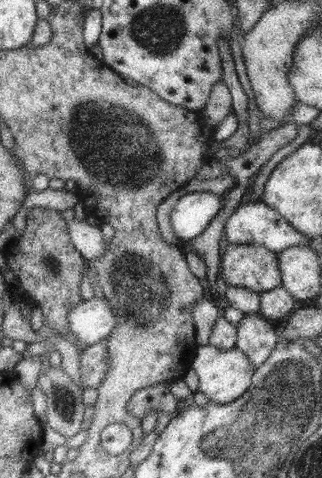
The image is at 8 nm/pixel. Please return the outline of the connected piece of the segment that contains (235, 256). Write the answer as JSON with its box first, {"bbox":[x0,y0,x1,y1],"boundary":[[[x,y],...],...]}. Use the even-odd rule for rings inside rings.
{"bbox":[220,244,283,295],"boundary":[[[228,244],[226,252],[222,255],[220,277],[226,281],[227,285],[250,288],[260,295],[263,292],[280,287],[283,282],[278,254],[271,252],[263,245]]]}

